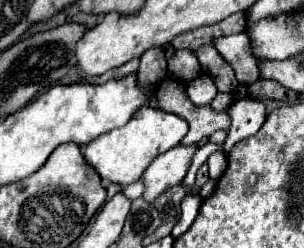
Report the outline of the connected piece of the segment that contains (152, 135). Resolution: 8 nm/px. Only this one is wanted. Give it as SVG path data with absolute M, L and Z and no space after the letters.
M142 106L124 126L94 138L90 144L84 144L82 154L84 154L84 160L100 174L104 184L116 182L120 186L126 186L140 180L148 164L158 154L174 148L184 138L186 132L188 132L188 124L184 118L164 112L160 108Z

